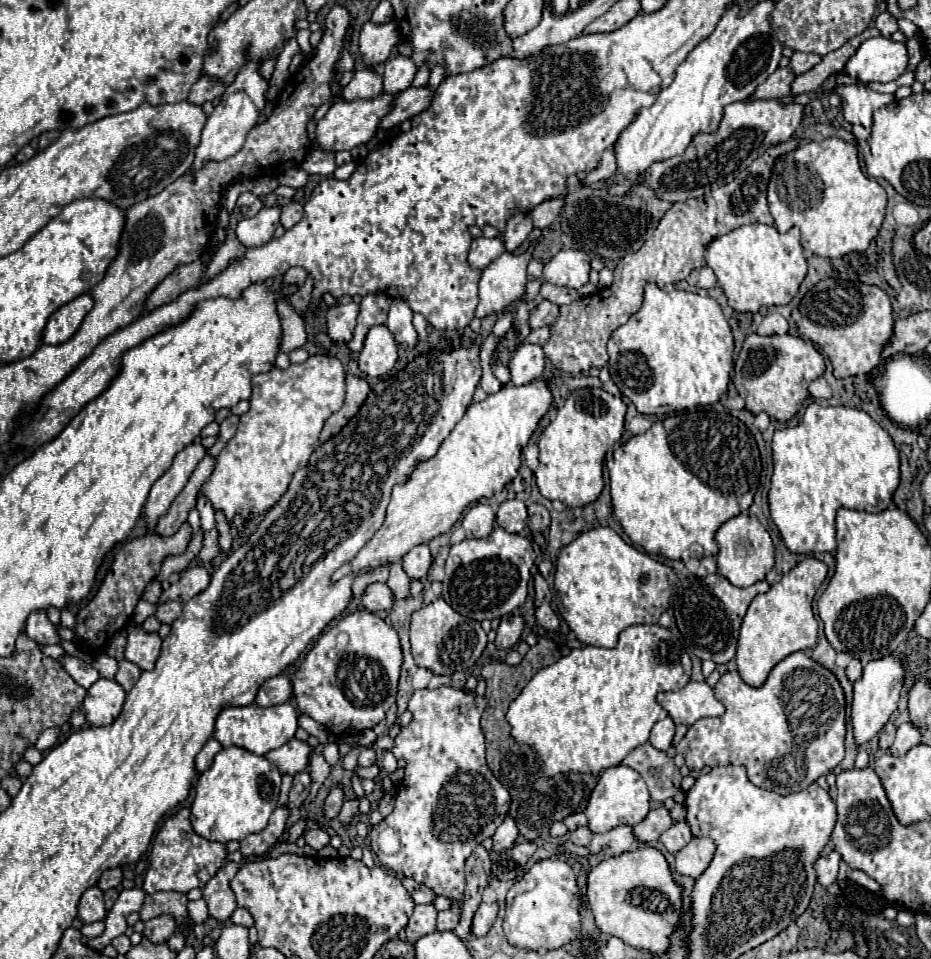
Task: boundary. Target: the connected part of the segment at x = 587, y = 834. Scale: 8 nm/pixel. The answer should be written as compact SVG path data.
M580 826L580 828L576 828L576 830L570 834L570 840L572 840L576 846L588 846L590 838L592 838L592 832L590 832L588 826Z

